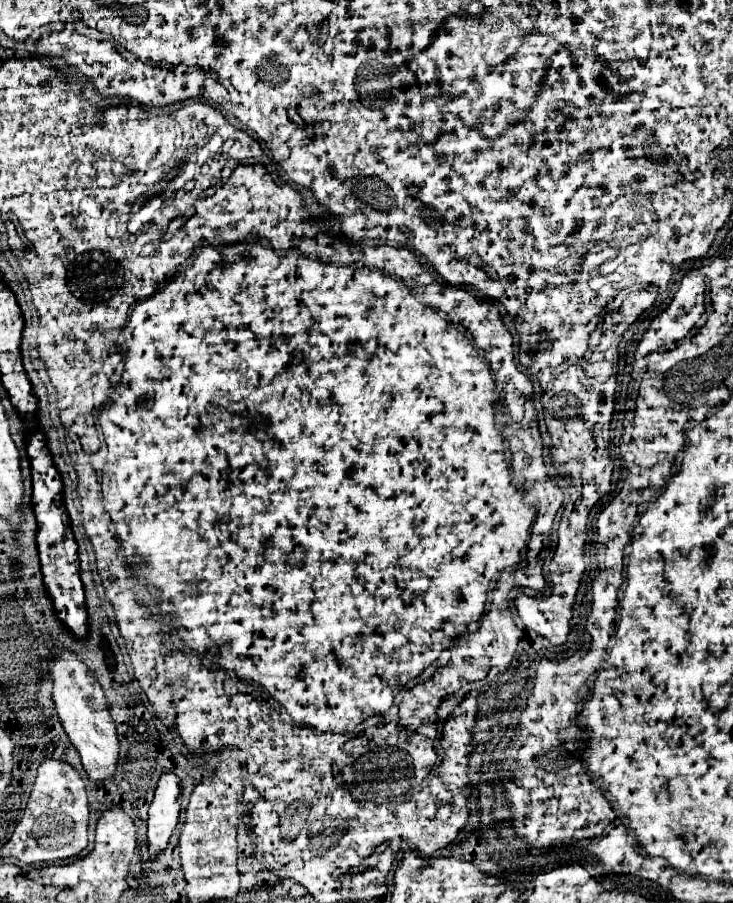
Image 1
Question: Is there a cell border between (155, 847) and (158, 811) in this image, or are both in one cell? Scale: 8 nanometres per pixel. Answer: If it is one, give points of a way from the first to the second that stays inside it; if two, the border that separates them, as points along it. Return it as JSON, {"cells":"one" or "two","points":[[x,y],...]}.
{"cells":"one","points":[[165,829]]}

